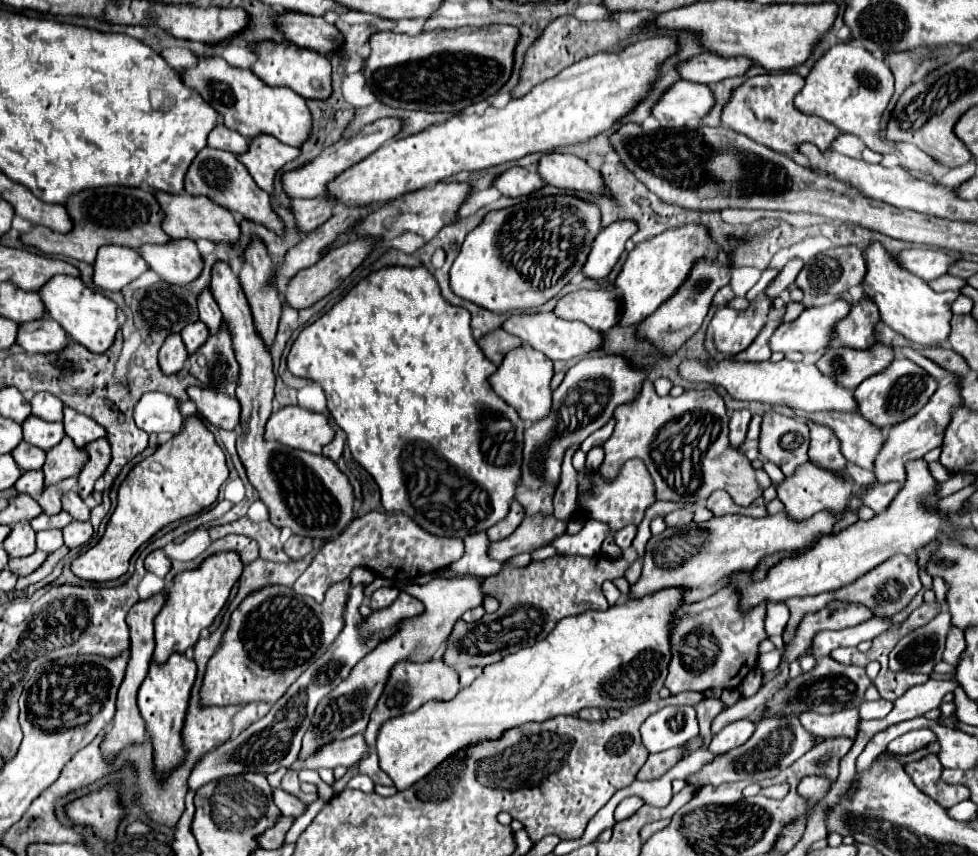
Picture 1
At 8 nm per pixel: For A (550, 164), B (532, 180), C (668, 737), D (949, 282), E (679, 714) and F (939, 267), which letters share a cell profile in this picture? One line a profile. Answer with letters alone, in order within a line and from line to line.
A
B
C E
D
F

